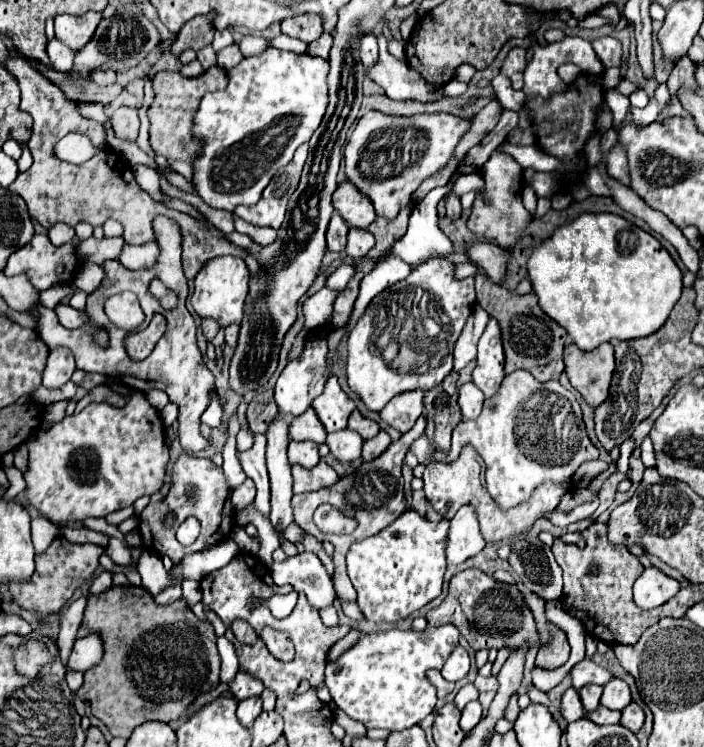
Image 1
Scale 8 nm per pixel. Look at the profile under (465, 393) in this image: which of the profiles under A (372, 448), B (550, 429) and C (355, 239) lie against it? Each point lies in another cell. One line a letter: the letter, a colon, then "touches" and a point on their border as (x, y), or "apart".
A: apart
B: touches (478, 415)
C: apart

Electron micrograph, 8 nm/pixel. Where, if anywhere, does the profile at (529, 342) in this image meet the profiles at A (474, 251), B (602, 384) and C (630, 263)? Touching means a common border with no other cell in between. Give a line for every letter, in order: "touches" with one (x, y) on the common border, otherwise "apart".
A: touches (490, 279)
B: touches (562, 356)
C: touches (549, 316)

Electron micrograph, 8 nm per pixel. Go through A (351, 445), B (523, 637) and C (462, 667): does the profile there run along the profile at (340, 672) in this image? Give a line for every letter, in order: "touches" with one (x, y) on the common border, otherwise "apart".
A: apart
B: touches (445, 624)
C: touches (448, 657)

